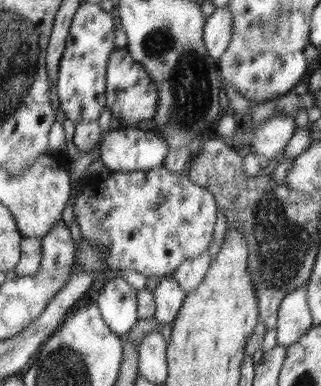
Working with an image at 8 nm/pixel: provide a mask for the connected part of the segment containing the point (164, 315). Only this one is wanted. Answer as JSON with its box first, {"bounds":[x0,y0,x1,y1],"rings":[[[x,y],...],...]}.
{"bounds":[154,274,186,324],"rings":[[[172,274],[160,277],[154,293],[154,318],[160,324],[173,324],[186,299],[186,291],[174,279]]]}

